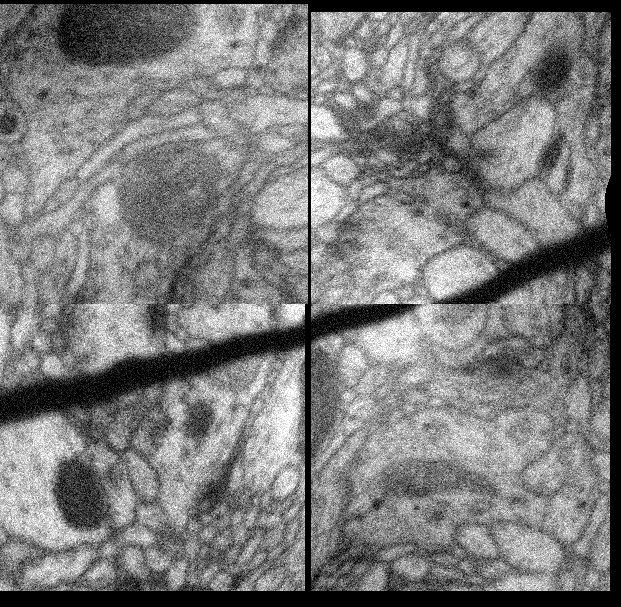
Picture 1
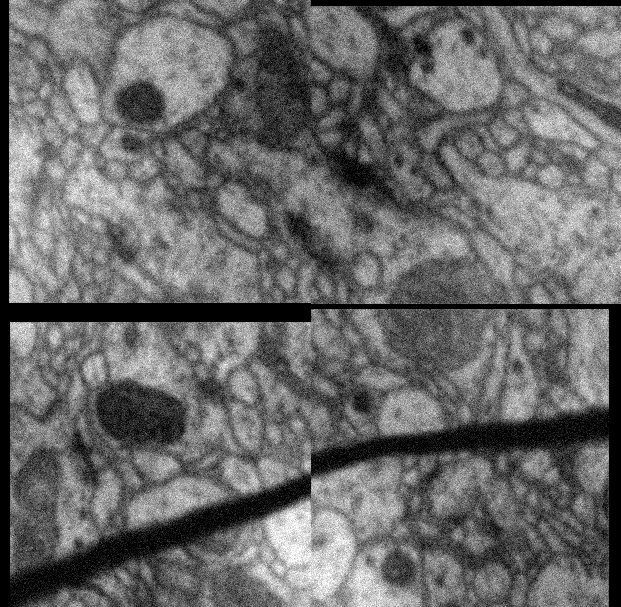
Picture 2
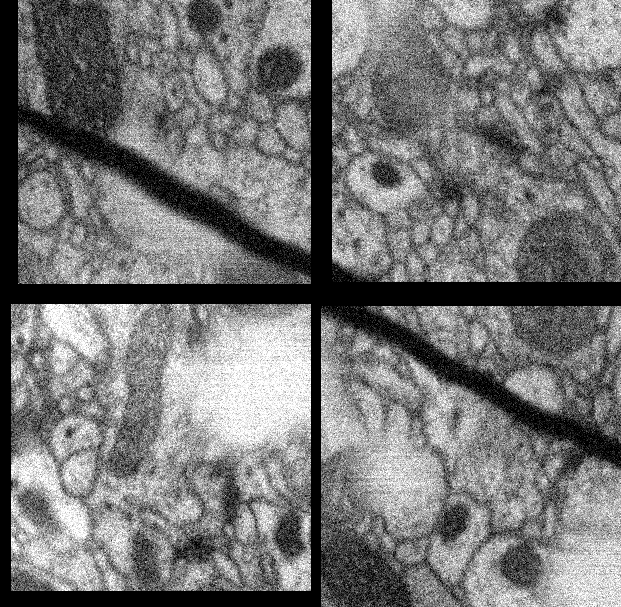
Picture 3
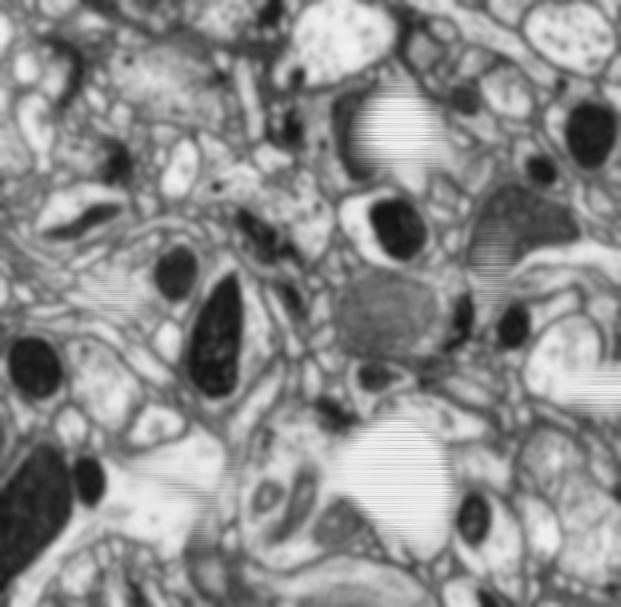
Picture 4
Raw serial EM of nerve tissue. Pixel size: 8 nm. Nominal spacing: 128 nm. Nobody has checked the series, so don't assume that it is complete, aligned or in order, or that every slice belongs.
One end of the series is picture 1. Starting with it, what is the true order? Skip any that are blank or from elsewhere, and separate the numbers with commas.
1, 2, 3, 4

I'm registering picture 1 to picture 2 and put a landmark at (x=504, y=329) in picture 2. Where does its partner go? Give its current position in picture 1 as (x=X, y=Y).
(x=194, y=124)

